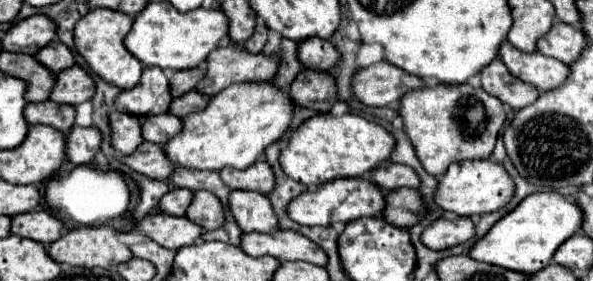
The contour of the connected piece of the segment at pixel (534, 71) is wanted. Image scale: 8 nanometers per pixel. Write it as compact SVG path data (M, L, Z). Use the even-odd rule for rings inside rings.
M504 41L498 49L498 57L508 67L510 75L530 83L538 91L550 91L560 87L568 77L568 67L552 57L540 53L522 53Z

